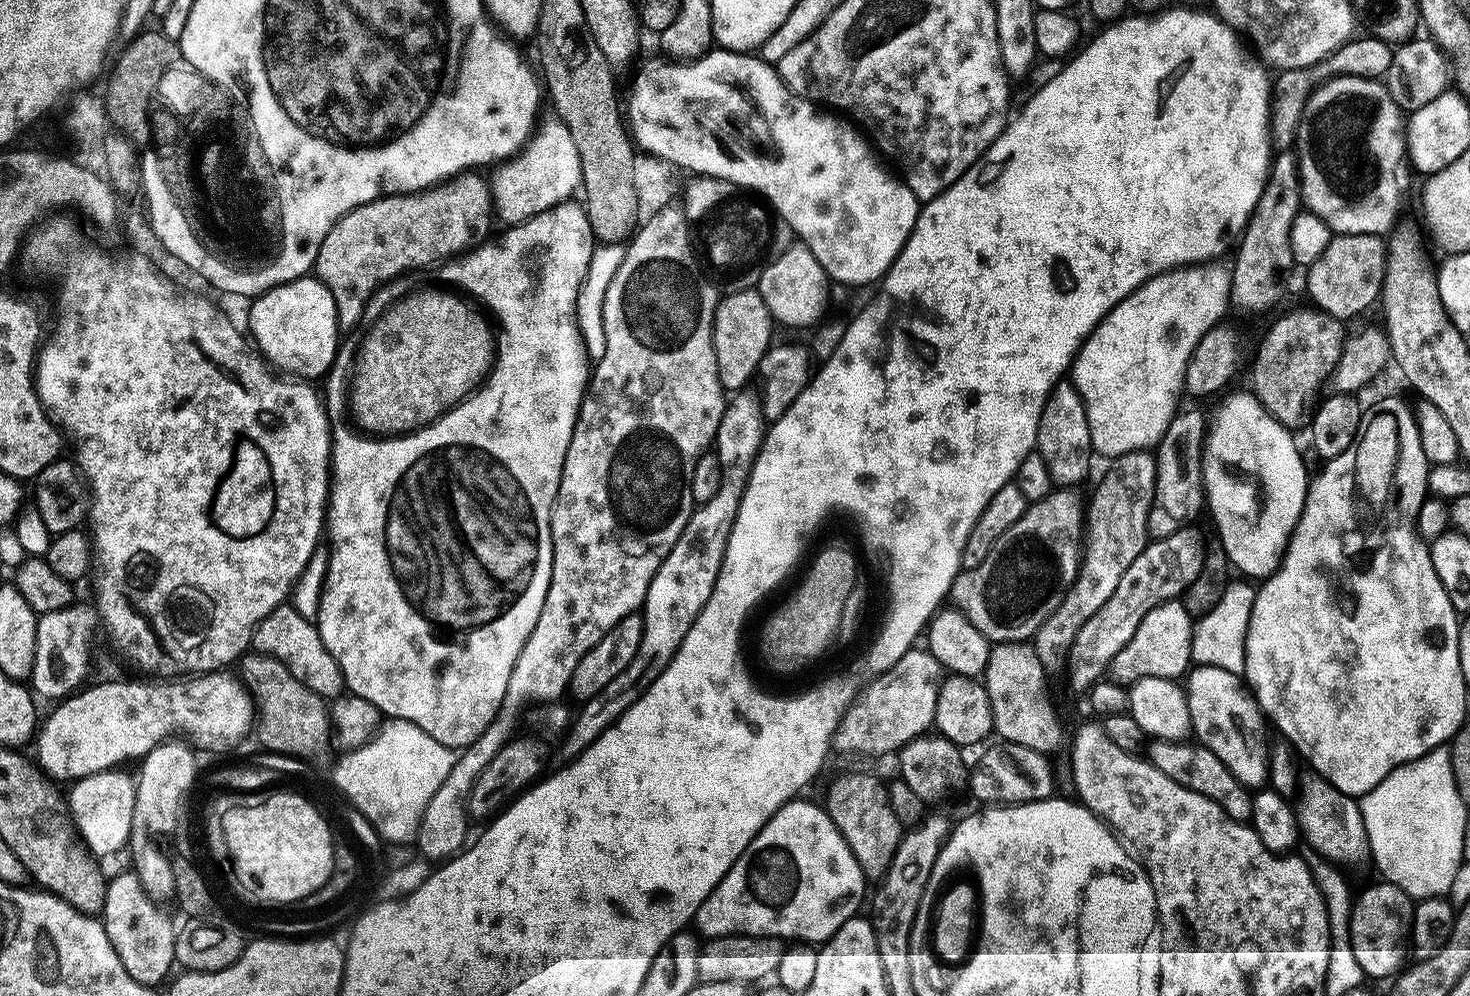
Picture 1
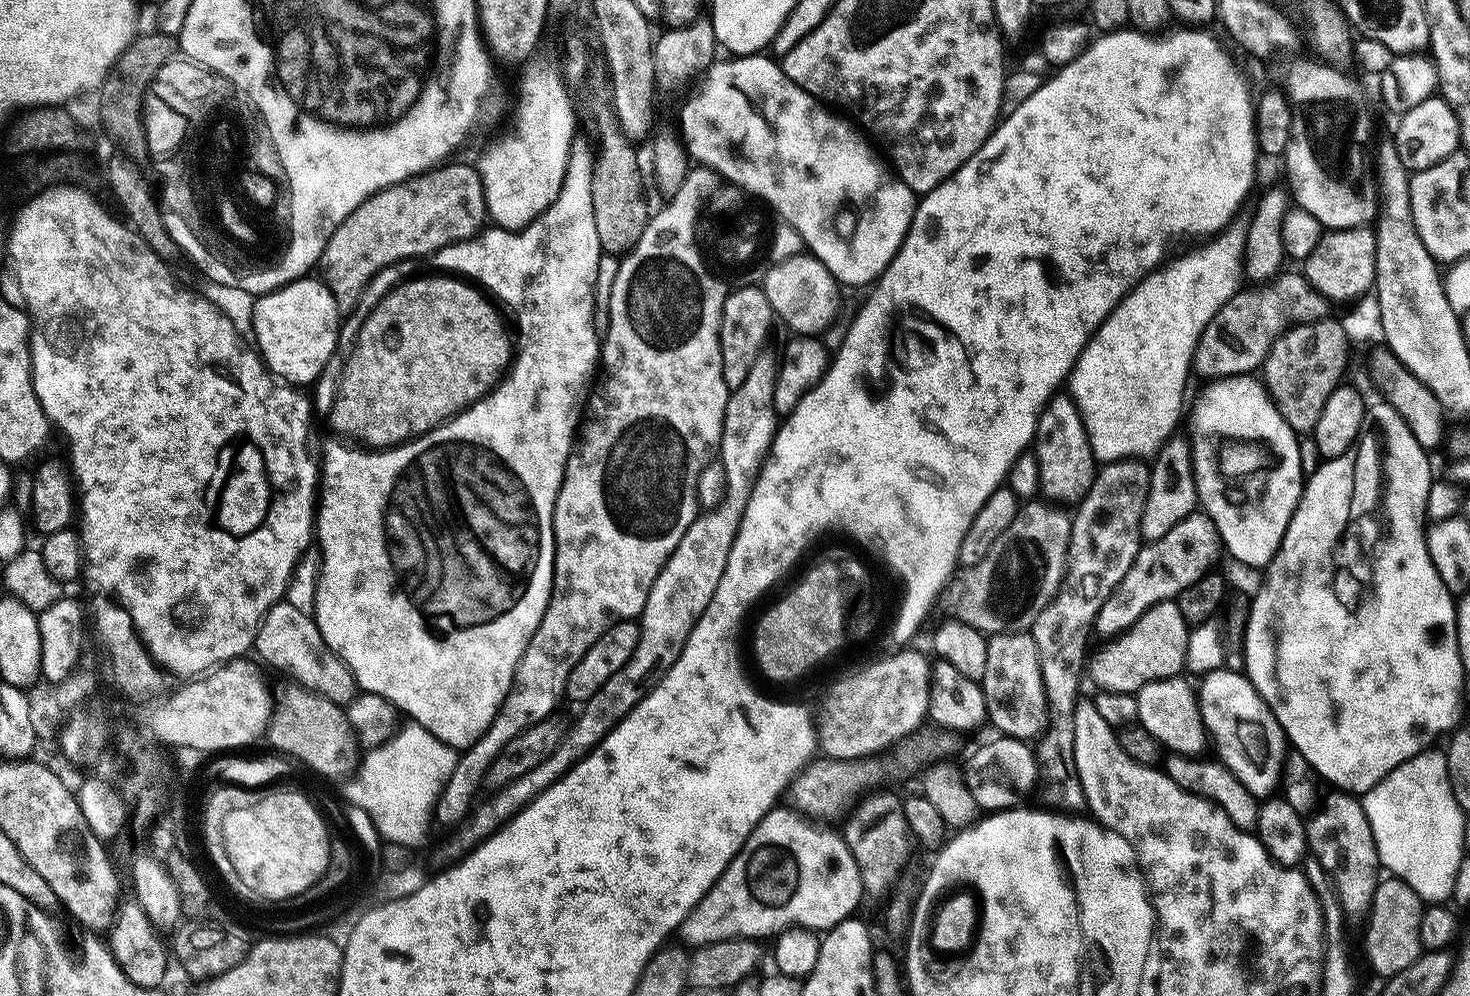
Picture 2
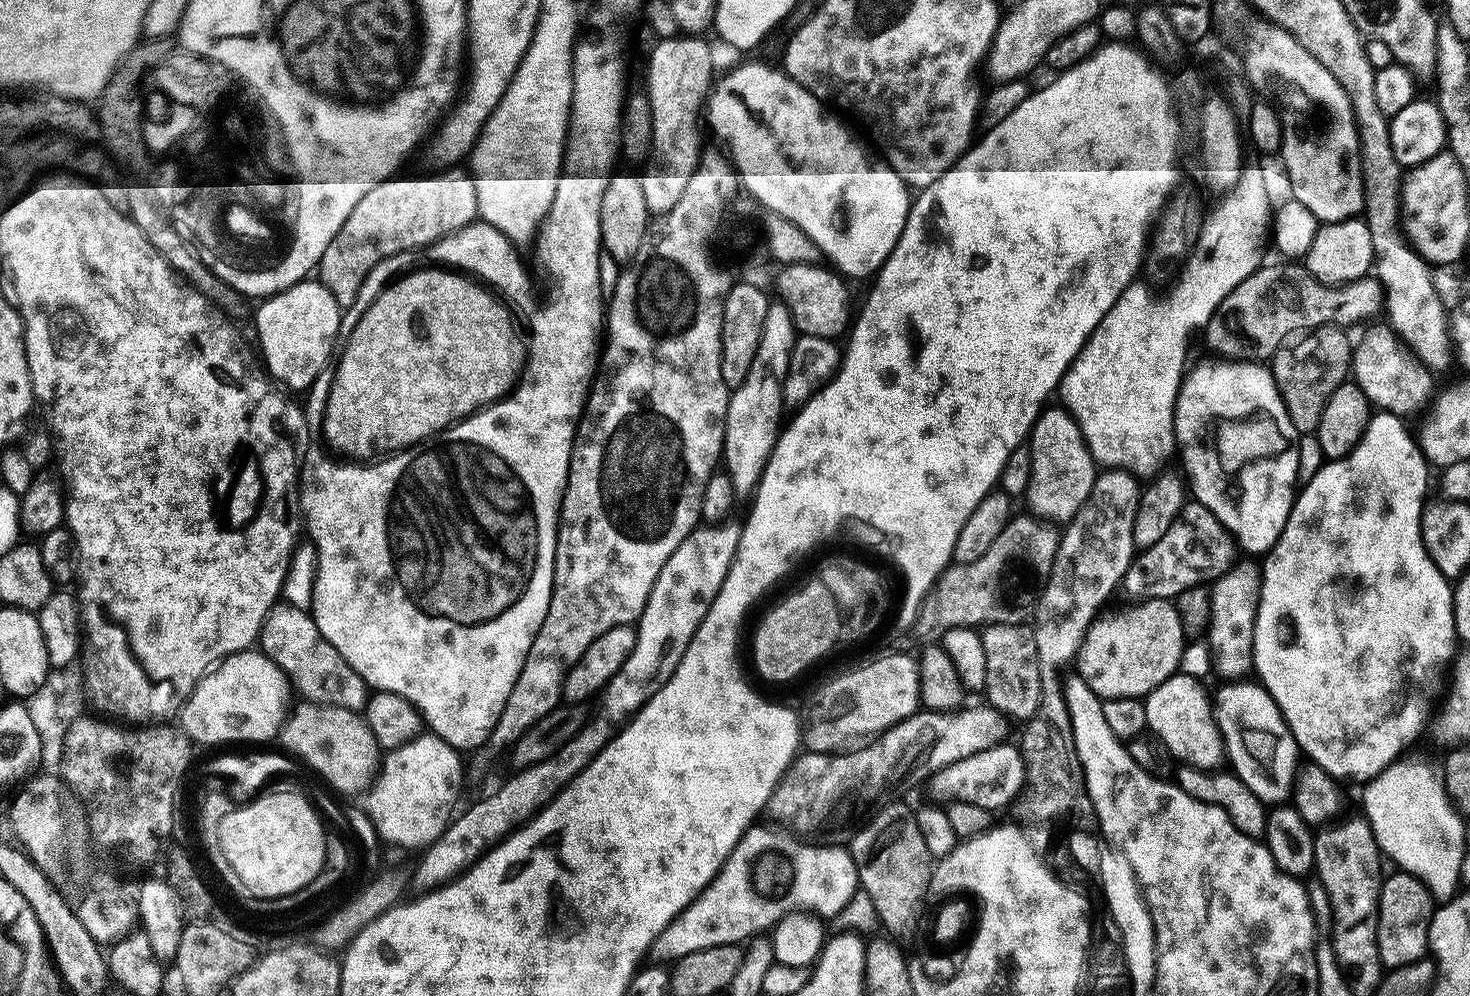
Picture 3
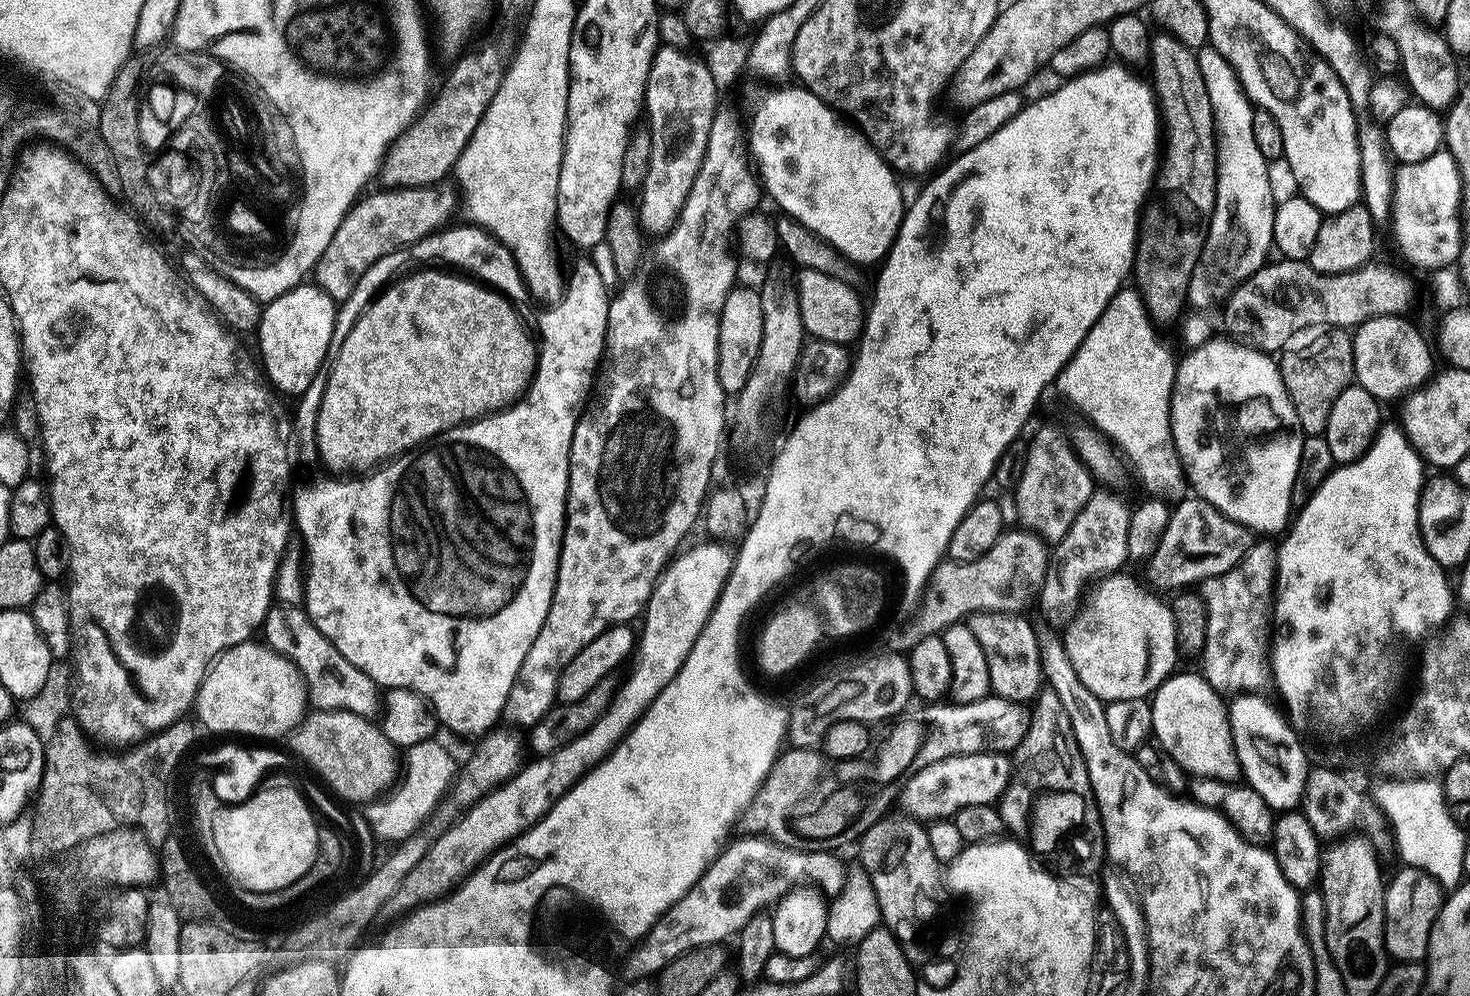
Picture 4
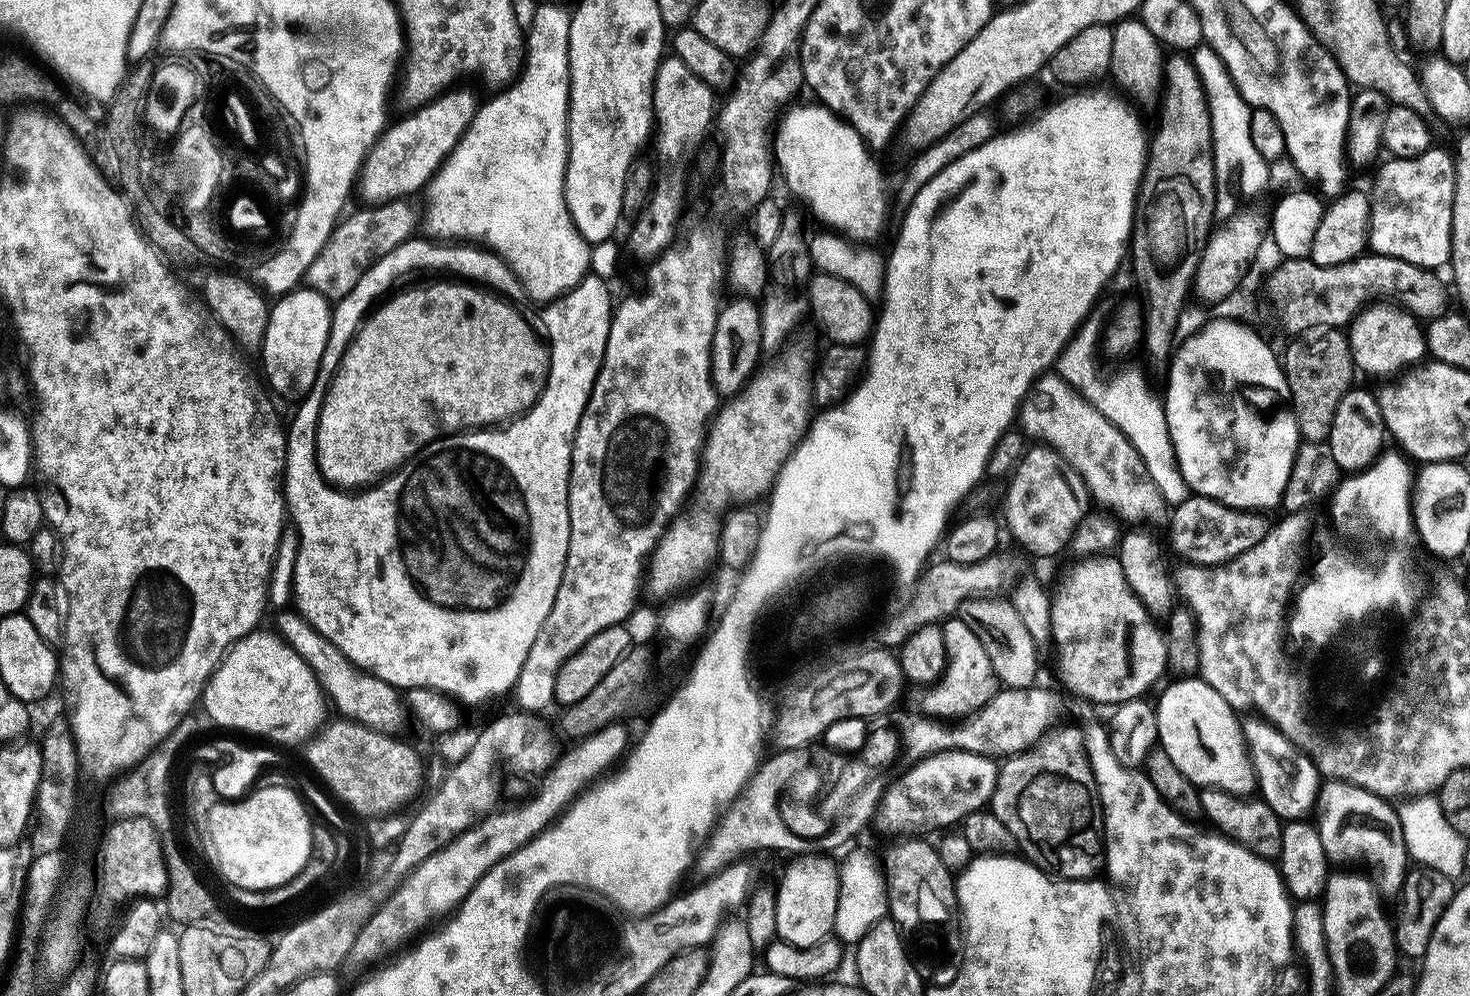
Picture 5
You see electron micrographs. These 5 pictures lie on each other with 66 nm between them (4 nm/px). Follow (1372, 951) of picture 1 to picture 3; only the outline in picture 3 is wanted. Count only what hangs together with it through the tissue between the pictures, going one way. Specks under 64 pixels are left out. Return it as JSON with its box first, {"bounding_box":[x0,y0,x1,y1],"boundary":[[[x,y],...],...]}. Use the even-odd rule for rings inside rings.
{"bounding_box":[1376,870,1434,970],"boundary":[[[1399,870],[1393,873],[1383,877],[1376,911],[1376,946],[1380,963],[1388,970],[1425,959],[1430,948],[1428,924],[1434,913],[1434,897],[1416,876]]]}

